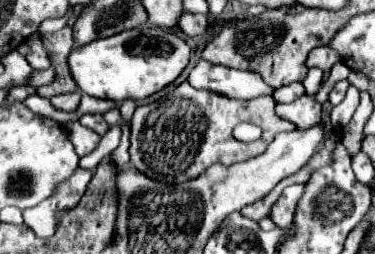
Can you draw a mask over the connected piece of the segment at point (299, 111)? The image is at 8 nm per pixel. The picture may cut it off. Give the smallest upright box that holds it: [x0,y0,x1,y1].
[276,94,322,130]

